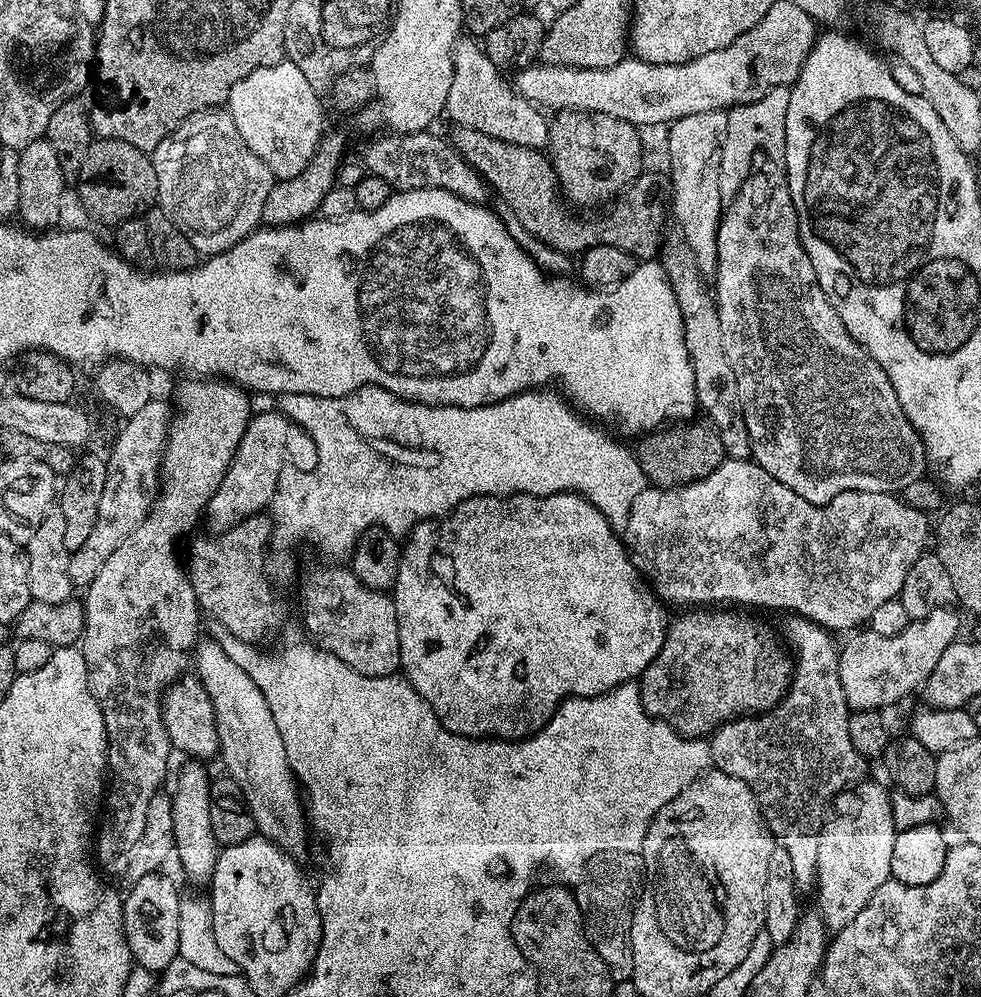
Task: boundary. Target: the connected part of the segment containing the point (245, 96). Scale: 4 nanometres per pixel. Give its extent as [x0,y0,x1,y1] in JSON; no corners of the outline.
[226,62,326,181]

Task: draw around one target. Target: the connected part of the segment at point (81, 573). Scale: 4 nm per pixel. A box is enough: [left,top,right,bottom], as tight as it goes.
[68,398,174,586]

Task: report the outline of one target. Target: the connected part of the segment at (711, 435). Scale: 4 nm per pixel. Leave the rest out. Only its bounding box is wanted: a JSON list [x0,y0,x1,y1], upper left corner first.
[634,418,726,488]

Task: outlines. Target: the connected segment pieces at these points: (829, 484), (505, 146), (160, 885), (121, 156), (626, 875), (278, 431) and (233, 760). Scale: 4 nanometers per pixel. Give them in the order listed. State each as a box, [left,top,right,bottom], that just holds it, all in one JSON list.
[[714,171,929,504],[450,126,666,262],[123,872,182,973],[78,139,160,226],[574,852,646,981],[206,410,318,533],[194,639,310,854]]

